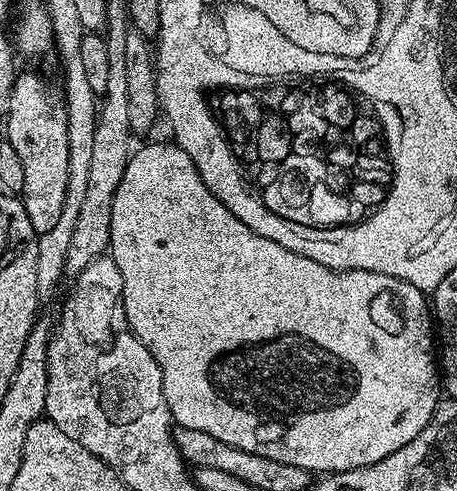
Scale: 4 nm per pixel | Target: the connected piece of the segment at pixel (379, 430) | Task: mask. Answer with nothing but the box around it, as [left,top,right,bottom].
[108,141,440,475]

